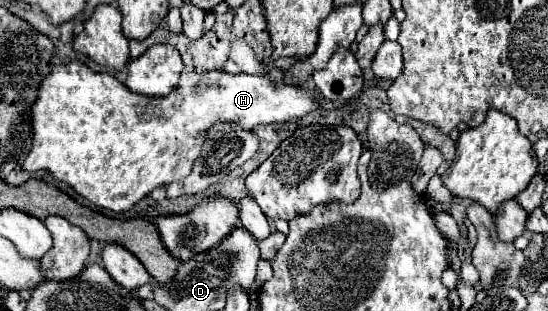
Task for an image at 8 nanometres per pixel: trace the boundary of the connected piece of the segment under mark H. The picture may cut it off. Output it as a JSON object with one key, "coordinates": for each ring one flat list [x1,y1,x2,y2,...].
{"coordinates":[[72,61,68,65,54,65,38,89,38,99,32,107,34,143,24,161,24,169,44,169,52,173,54,179,68,183,78,195,98,207,110,211,128,211,152,189,180,181,192,171,206,141,206,131,214,123,236,123,242,129,252,131,256,125,290,121,304,117,314,109,318,109,318,103,308,89,286,87,286,83,276,87,268,75,232,75,226,71,198,73,194,69,184,69,178,87,170,95,146,97,130,93,116,77,108,73,96,73,84,63]]}

